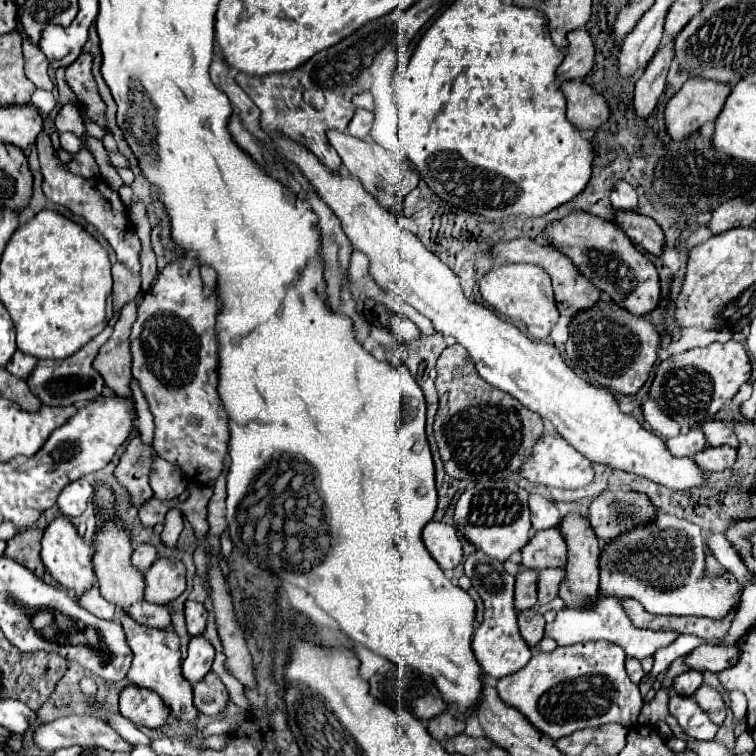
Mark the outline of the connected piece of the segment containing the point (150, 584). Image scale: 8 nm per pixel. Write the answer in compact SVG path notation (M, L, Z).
M159 558L153 566L145 572L145 598L155 604L169 604L171 600L179 598L185 588L185 566L177 558Z

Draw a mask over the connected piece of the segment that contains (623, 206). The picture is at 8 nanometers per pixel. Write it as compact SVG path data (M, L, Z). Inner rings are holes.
M623 180L617 182L617 186L611 190L611 204L615 210L623 212L637 212L639 206L639 196L633 186L625 184Z

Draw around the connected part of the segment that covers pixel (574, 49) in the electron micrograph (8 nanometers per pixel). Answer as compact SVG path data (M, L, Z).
M585 28L569 32L567 40L569 40L569 50L563 64L557 70L557 78L559 80L585 78L595 66L595 44Z

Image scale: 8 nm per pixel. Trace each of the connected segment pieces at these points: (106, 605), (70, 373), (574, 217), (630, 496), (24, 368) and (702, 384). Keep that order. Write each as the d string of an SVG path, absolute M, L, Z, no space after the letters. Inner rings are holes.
M93 588L89 594L85 594L85 598L81 598L79 604L81 604L85 610L89 610L91 614L95 614L97 618L115 620L115 610L117 610L117 608L115 608L109 600L105 600L105 598L99 594L97 588Z
M107 326L99 336L95 336L93 340L89 340L77 354L65 358L65 360L55 360L53 364L53 376L49 378L49 382L41 388L41 392L37 394L41 404L47 406L71 406L75 402L91 402L95 400L101 390L103 390L103 378L101 374L93 368L93 358L97 356L99 346L111 336L111 326Z
M575 212L561 222L547 226L545 238L553 246L557 246L557 250L569 256L573 264L581 270L581 274L585 274L607 298L611 298L633 316L645 316L657 308L661 298L661 286L655 266L613 222L591 216L587 212Z
M605 490L589 506L589 520L601 544L623 534L625 530L651 522L653 516L655 510L651 500L639 492Z
M17 350L17 352L11 356L11 360L9 360L9 364L7 364L5 368L7 368L11 374L19 376L19 378L27 378L27 376L33 372L35 366L37 366L37 358L29 356L29 354L23 354L21 350Z
M739 342L709 344L705 348L691 348L683 354L669 356L657 366L655 380L651 384L651 398L657 400L659 408L679 420L679 426L691 428L707 418L713 418L727 400L731 400L739 386L751 376L751 362L747 350Z

